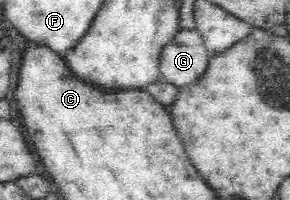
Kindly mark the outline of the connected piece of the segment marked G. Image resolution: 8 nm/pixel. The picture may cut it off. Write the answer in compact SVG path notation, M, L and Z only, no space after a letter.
M181 28L163 46L159 63L160 78L177 87L196 82L206 70L210 55L203 36L196 28Z

